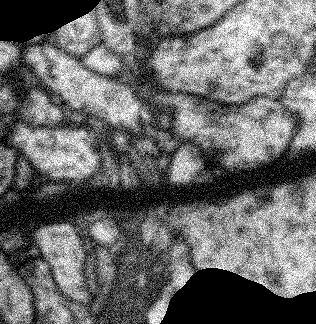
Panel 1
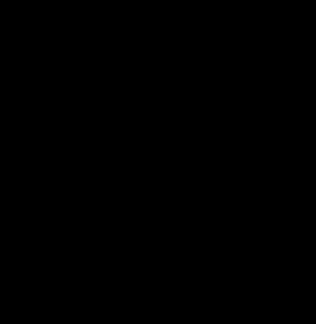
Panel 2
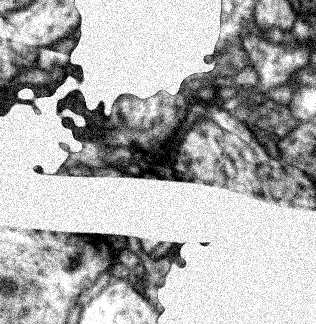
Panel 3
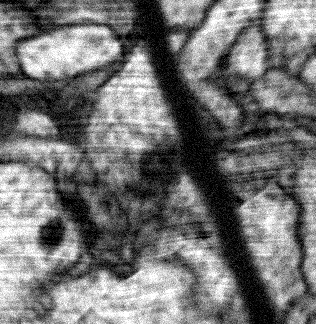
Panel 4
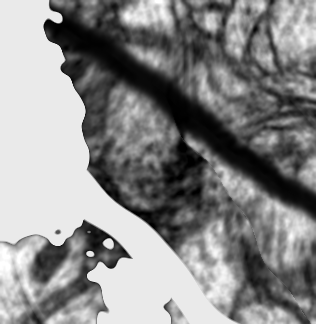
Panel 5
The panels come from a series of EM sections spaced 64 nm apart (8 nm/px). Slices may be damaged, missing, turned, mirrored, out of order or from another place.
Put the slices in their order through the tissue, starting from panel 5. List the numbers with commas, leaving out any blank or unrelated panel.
5, 4, 3, 1

